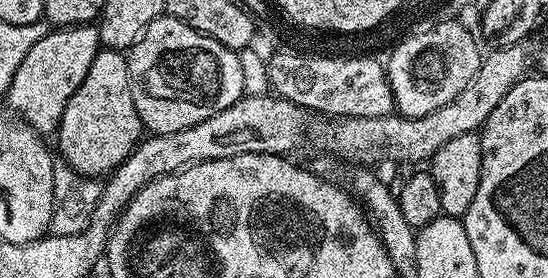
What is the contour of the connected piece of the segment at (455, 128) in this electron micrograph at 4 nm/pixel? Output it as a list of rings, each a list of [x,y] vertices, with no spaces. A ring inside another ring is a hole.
[[[524,42],[506,47],[494,47],[482,58],[475,77],[447,105],[435,109],[435,113],[427,113],[423,117],[407,118],[406,115],[390,113],[383,117],[351,117],[342,119],[340,117],[317,117],[313,123],[313,143],[321,146],[328,152],[343,155],[352,162],[361,165],[377,165],[386,159],[389,163],[405,163],[410,159],[413,165],[421,165],[424,161],[432,160],[433,154],[451,137],[460,135],[471,135],[480,132],[484,127],[487,117],[507,97],[507,93],[520,79],[526,78],[525,71],[531,67],[531,51],[528,51]],[[490,53],[490,55],[489,55]],[[325,146],[327,148],[325,148]]]

